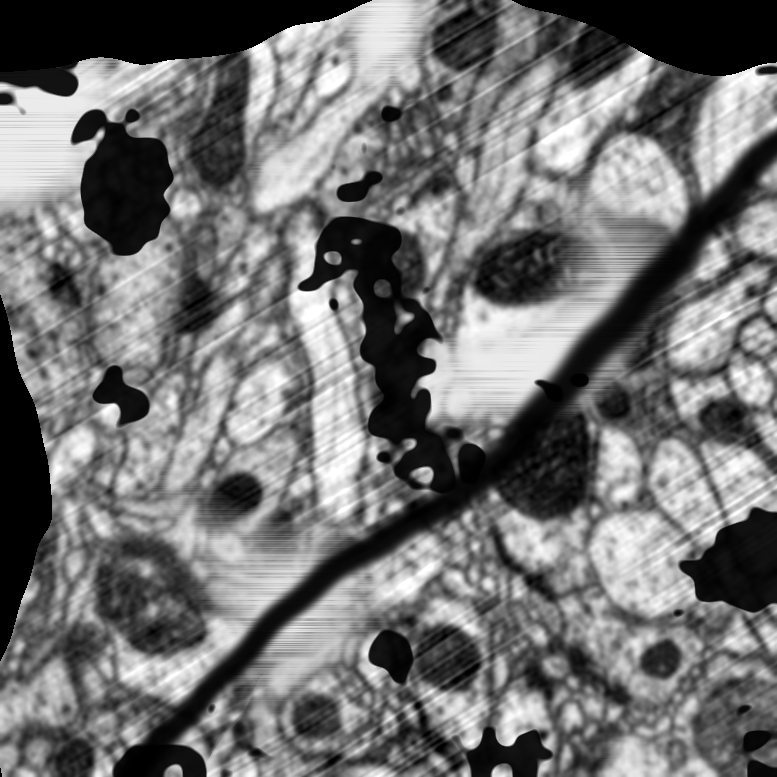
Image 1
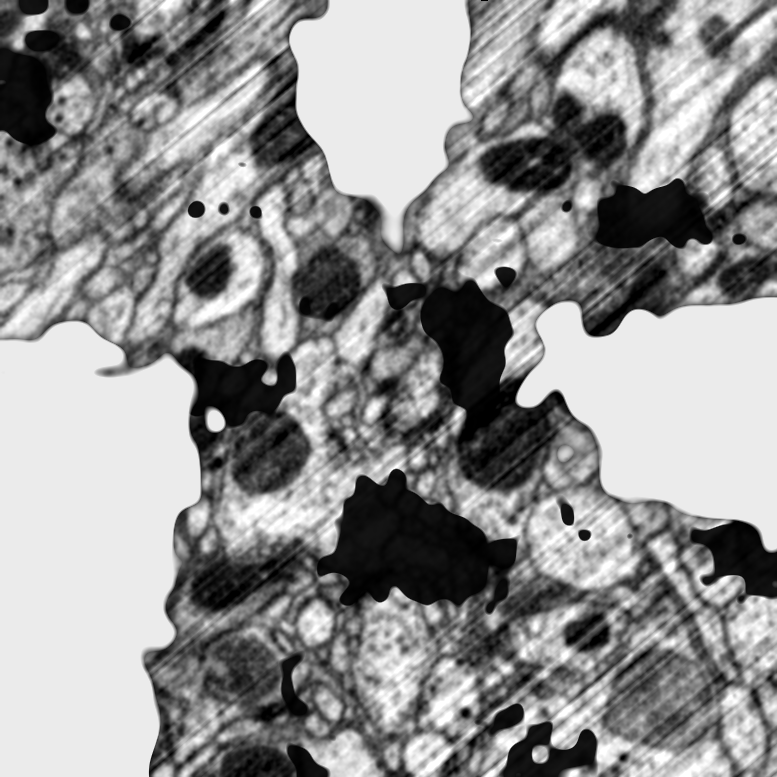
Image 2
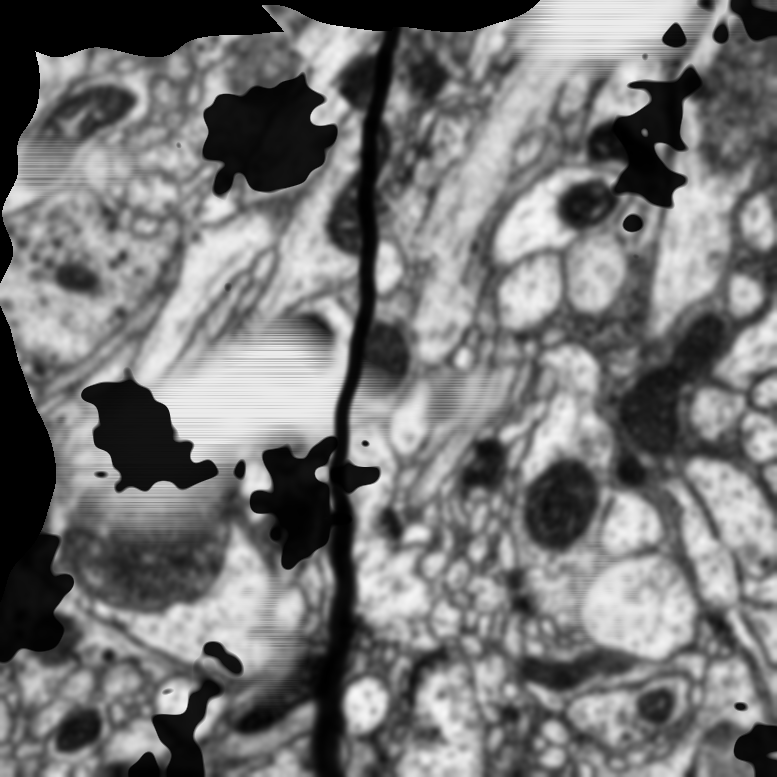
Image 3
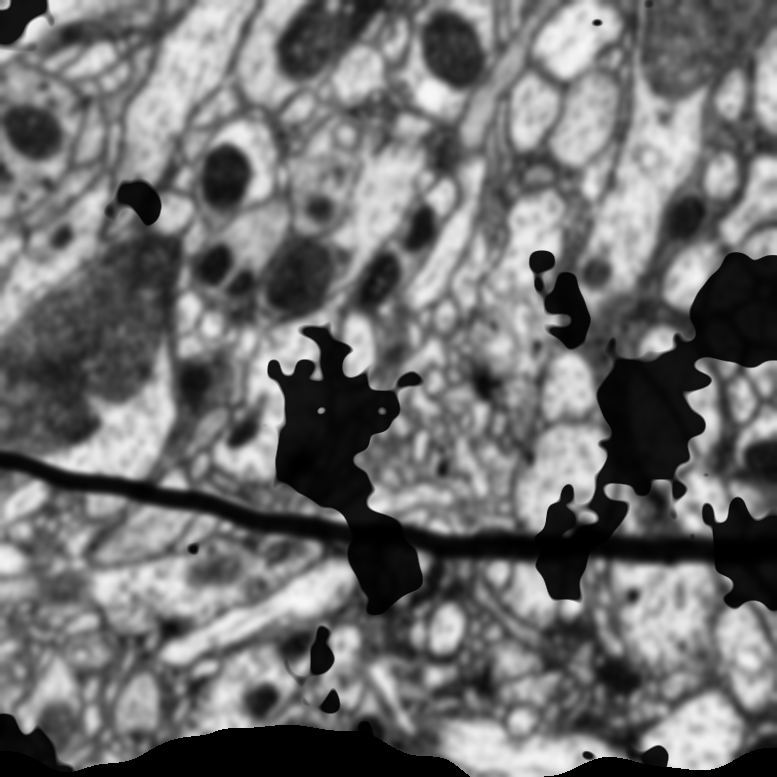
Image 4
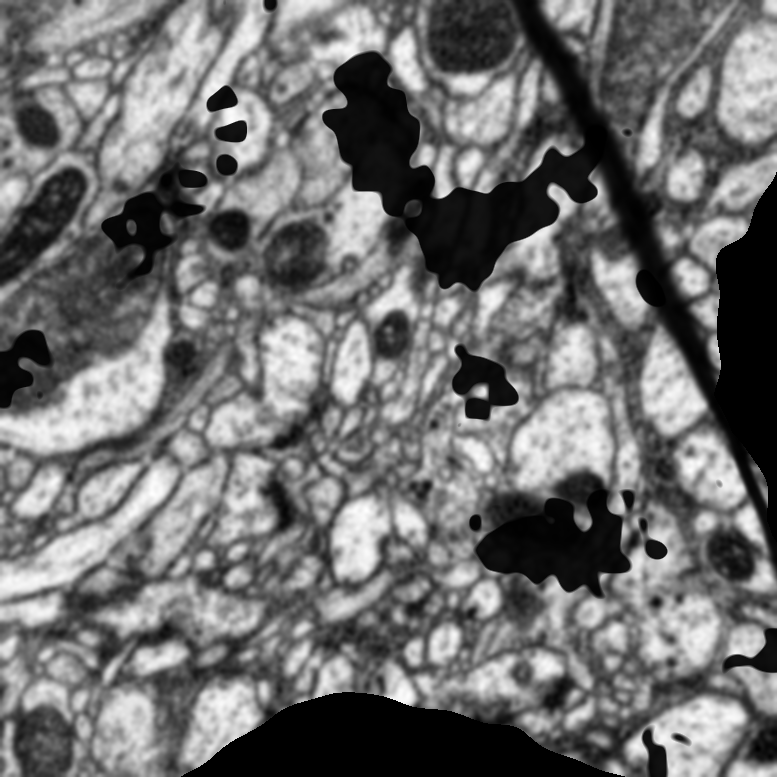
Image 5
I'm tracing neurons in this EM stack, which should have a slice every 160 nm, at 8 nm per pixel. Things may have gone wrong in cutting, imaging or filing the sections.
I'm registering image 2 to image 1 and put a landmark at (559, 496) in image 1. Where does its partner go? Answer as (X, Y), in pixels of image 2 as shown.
(517, 479)

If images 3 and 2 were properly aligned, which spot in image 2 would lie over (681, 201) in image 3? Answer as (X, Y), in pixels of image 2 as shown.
(643, 153)

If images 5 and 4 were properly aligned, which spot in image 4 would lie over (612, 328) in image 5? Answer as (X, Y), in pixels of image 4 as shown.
(595, 364)

